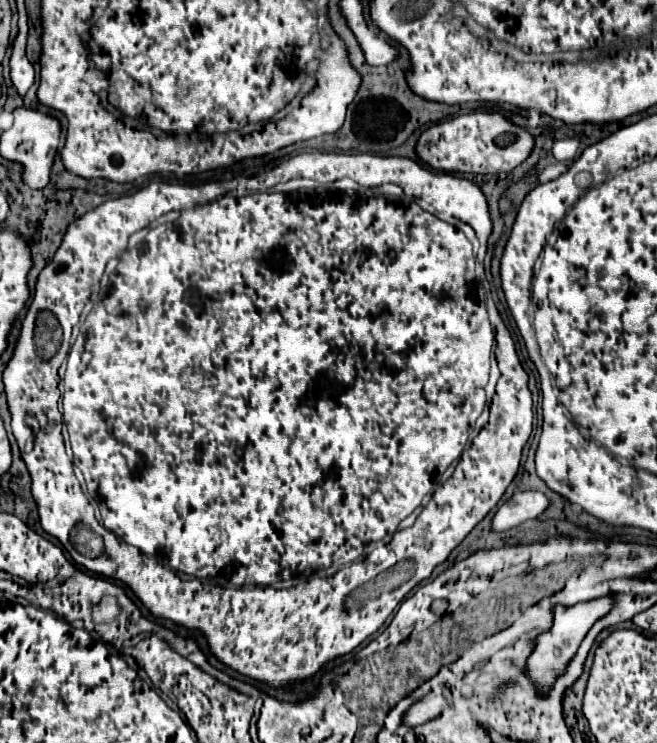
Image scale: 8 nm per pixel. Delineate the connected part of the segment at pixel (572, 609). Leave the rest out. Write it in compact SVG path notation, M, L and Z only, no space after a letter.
M603 596L603 598L591 600L591 602L581 602L581 604L575 604L575 606L569 606L569 608L561 608L561 606L555 608L553 628L537 638L535 652L527 662L527 674L541 688L541 692L545 692L545 688L553 686L557 674L563 672L563 668L569 664L573 654L577 652L577 648L579 648L581 640L585 638L587 630L593 626L595 620L599 620L601 616L605 616L609 612L611 604L613 604L613 600L609 596Z

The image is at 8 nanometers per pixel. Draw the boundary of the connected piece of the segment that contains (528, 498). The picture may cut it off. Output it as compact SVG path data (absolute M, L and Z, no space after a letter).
M533 490L515 492L497 510L497 514L493 518L493 530L501 532L501 530L515 528L515 526L523 524L525 520L537 518L539 514L543 514L547 510L547 506L549 506L549 500L541 492L533 492Z

